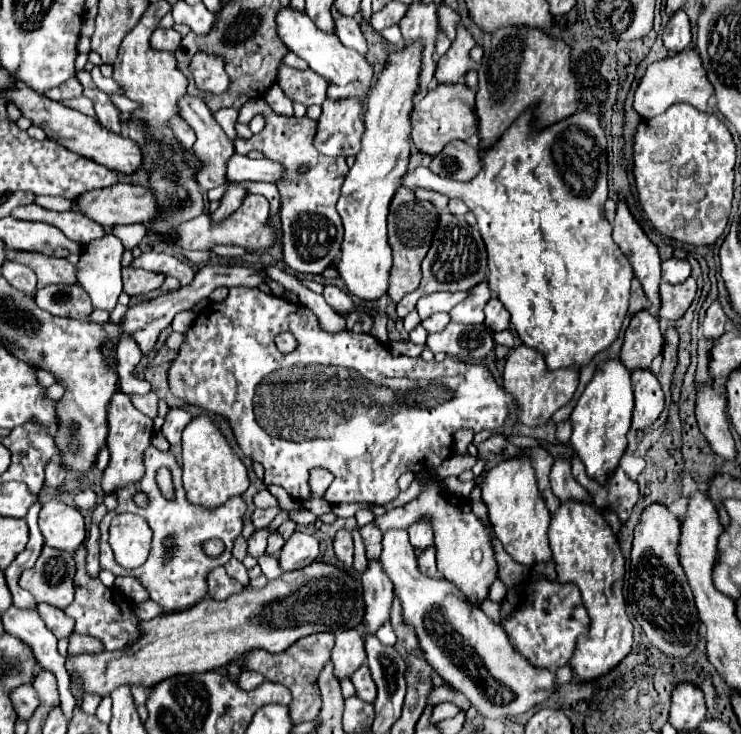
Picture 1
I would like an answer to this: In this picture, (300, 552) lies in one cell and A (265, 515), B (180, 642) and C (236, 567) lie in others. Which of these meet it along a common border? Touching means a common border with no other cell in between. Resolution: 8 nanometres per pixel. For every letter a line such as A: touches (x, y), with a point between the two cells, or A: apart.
A: apart
B: touches (299, 568)
C: apart

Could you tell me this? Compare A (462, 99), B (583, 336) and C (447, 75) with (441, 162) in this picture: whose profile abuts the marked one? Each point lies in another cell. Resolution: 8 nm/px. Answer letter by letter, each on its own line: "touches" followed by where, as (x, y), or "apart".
A: touches (447, 143)
B: touches (456, 180)
C: apart

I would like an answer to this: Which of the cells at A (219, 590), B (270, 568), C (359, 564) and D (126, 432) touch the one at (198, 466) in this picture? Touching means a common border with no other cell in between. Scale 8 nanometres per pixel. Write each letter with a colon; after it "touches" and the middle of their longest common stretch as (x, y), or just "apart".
A: apart
B: apart
C: apart
D: apart

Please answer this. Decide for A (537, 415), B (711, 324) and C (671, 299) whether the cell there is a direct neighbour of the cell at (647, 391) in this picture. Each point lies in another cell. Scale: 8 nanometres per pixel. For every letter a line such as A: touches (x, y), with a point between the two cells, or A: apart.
A: apart
B: apart
C: apart

